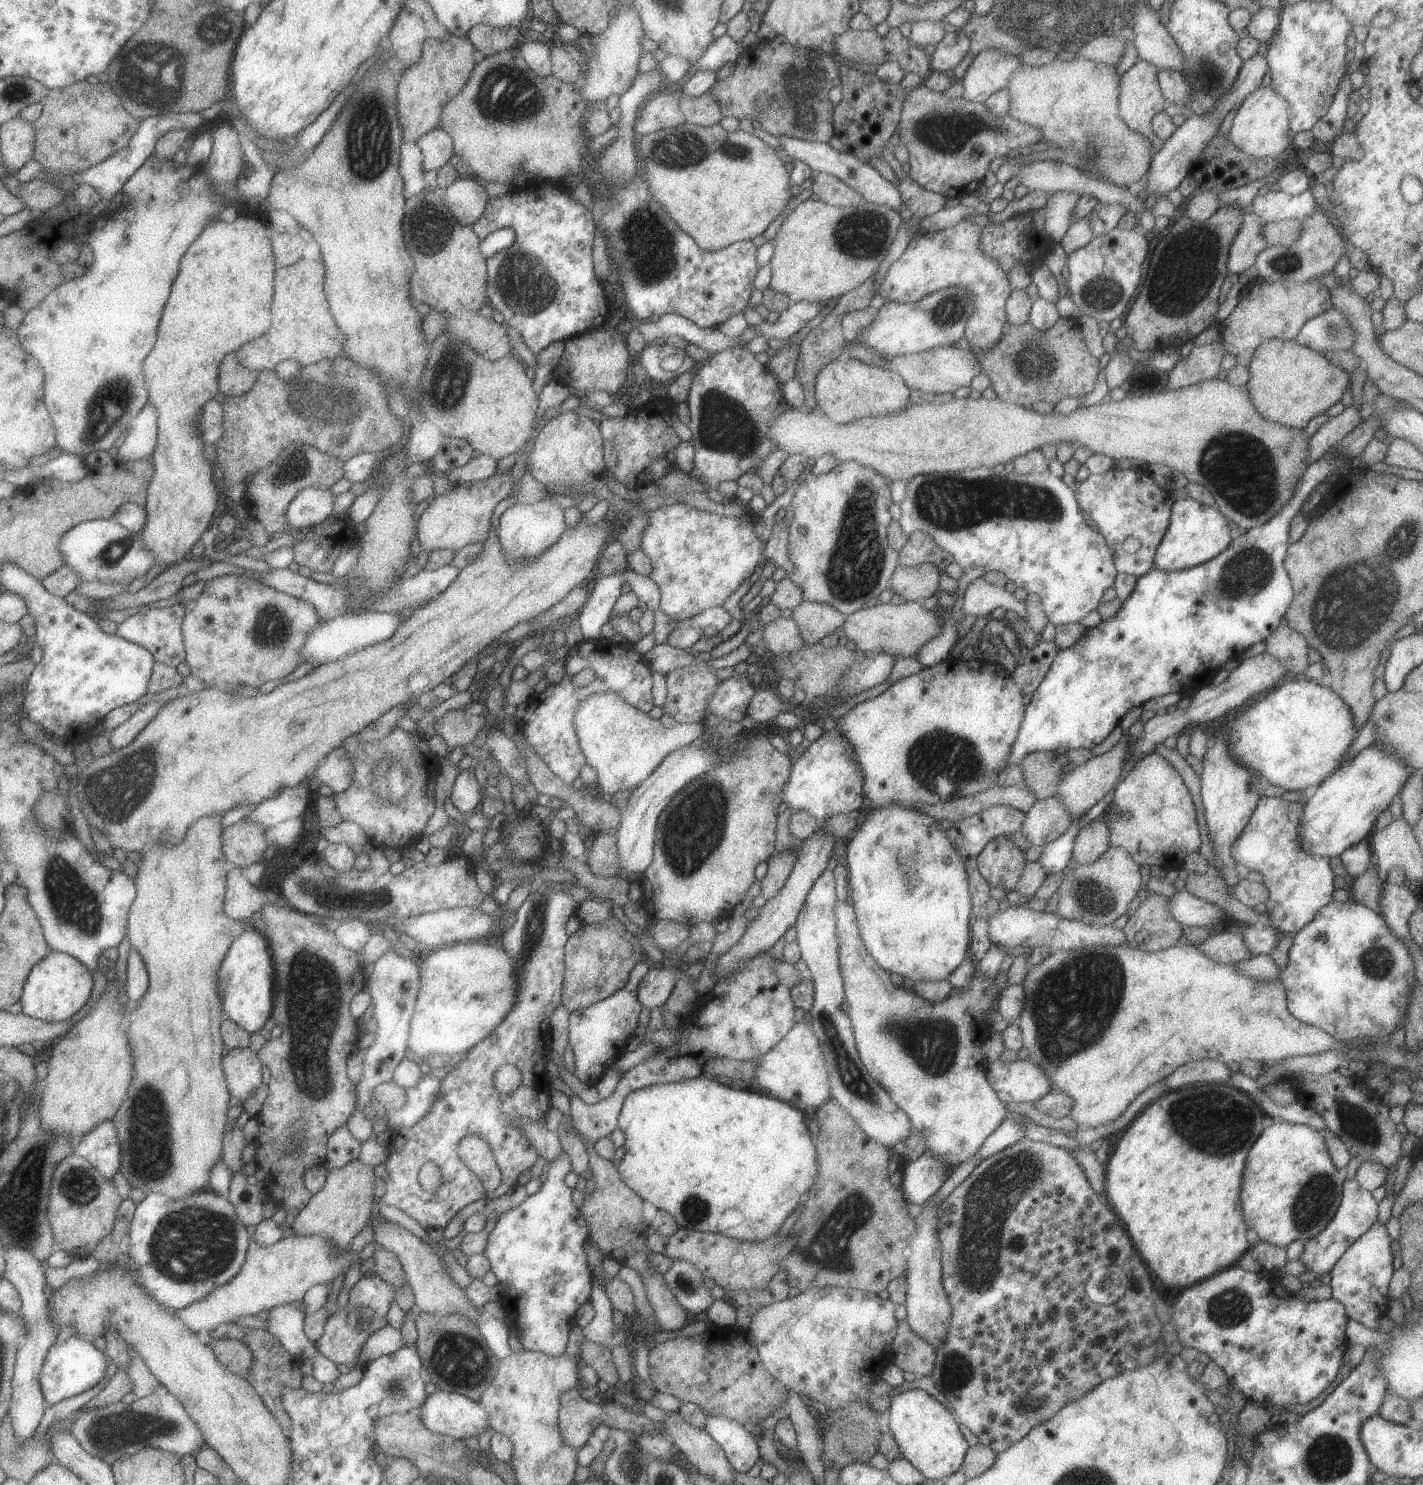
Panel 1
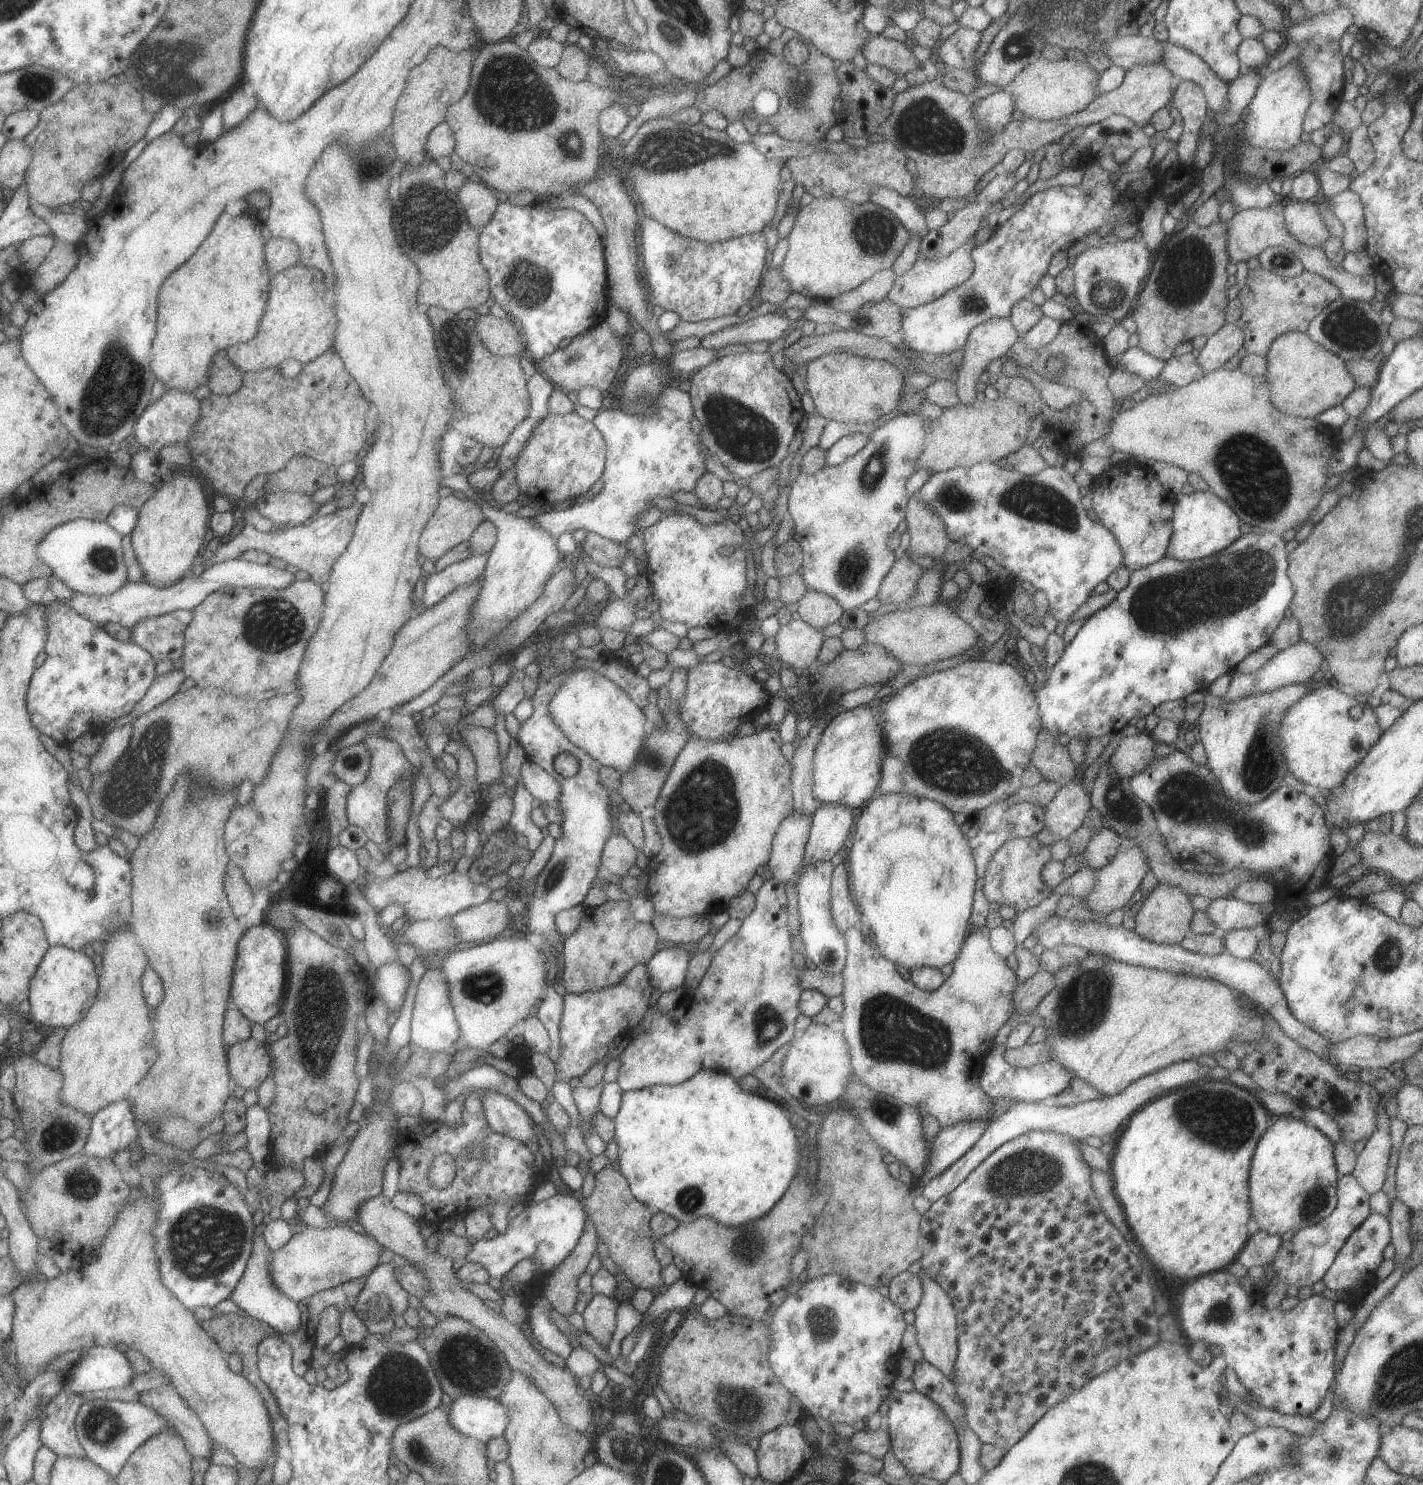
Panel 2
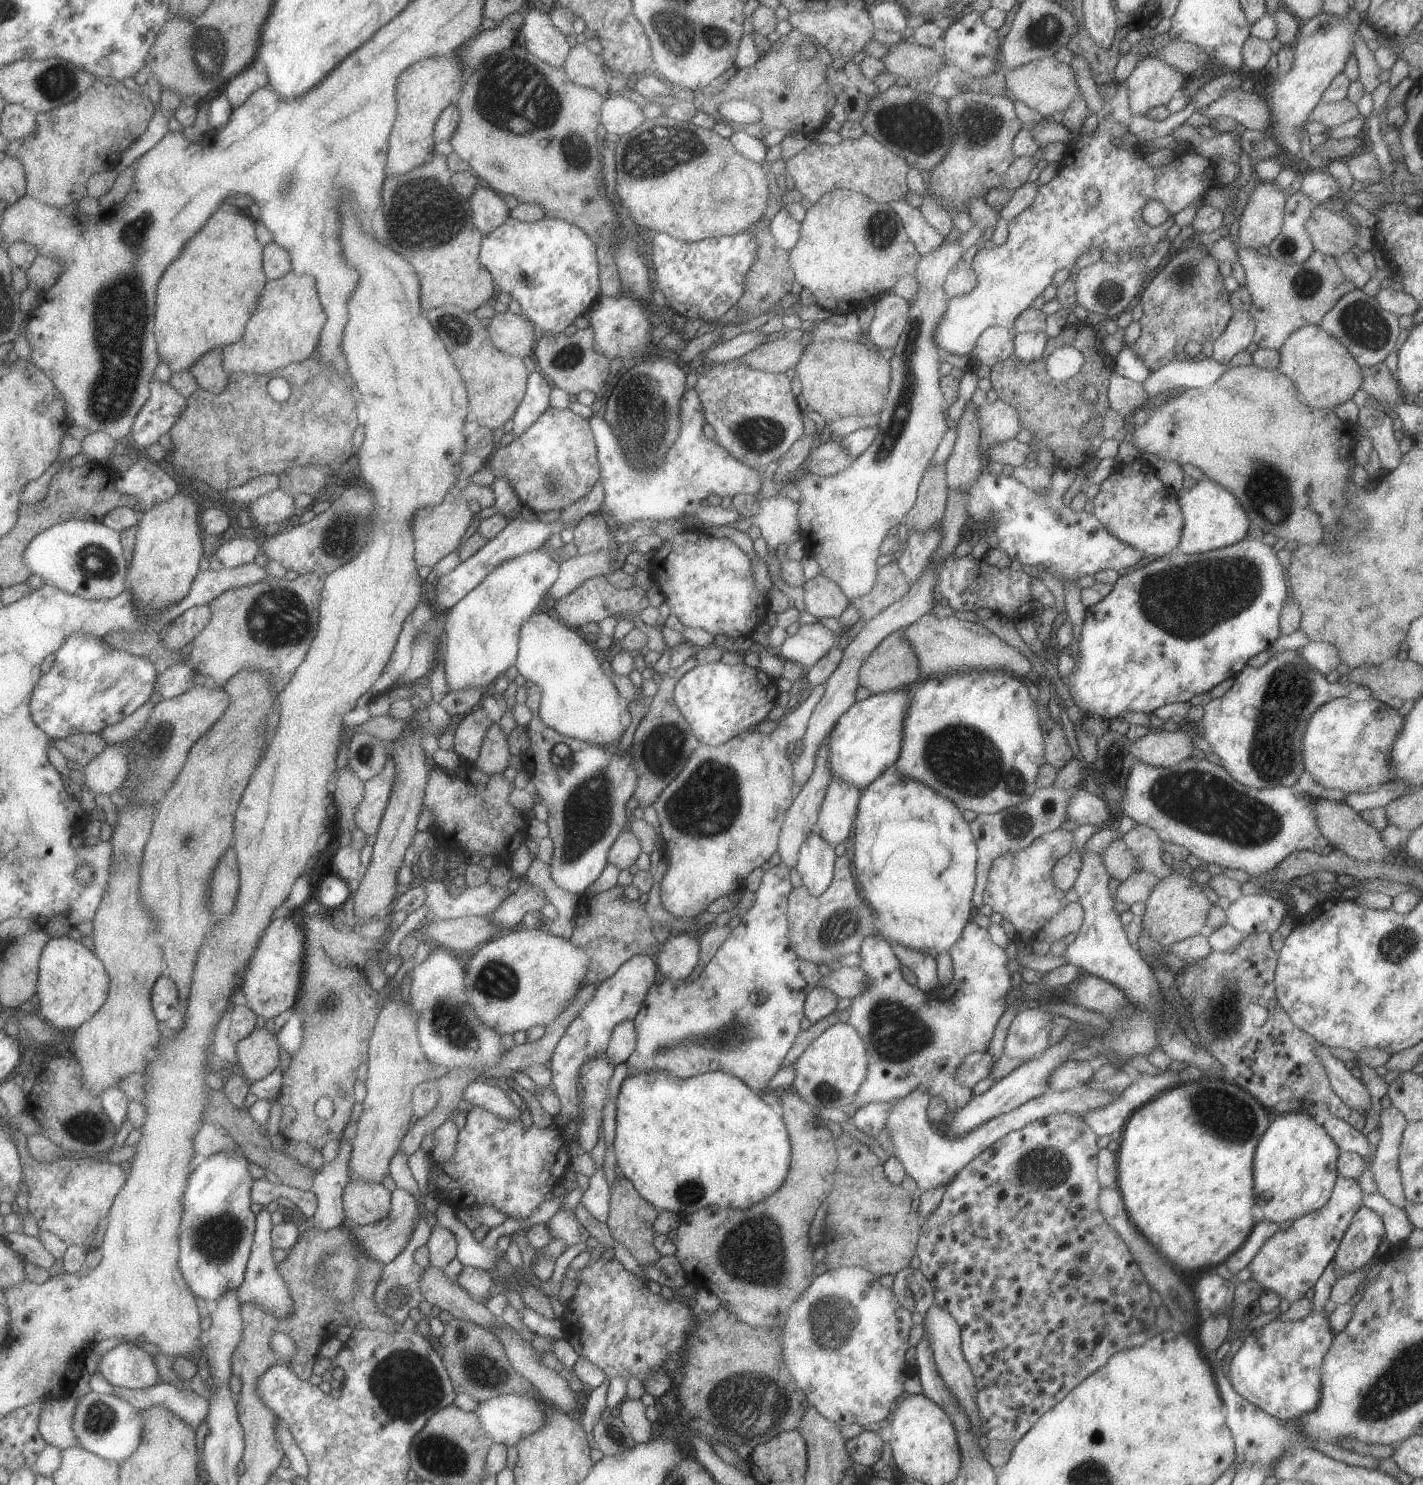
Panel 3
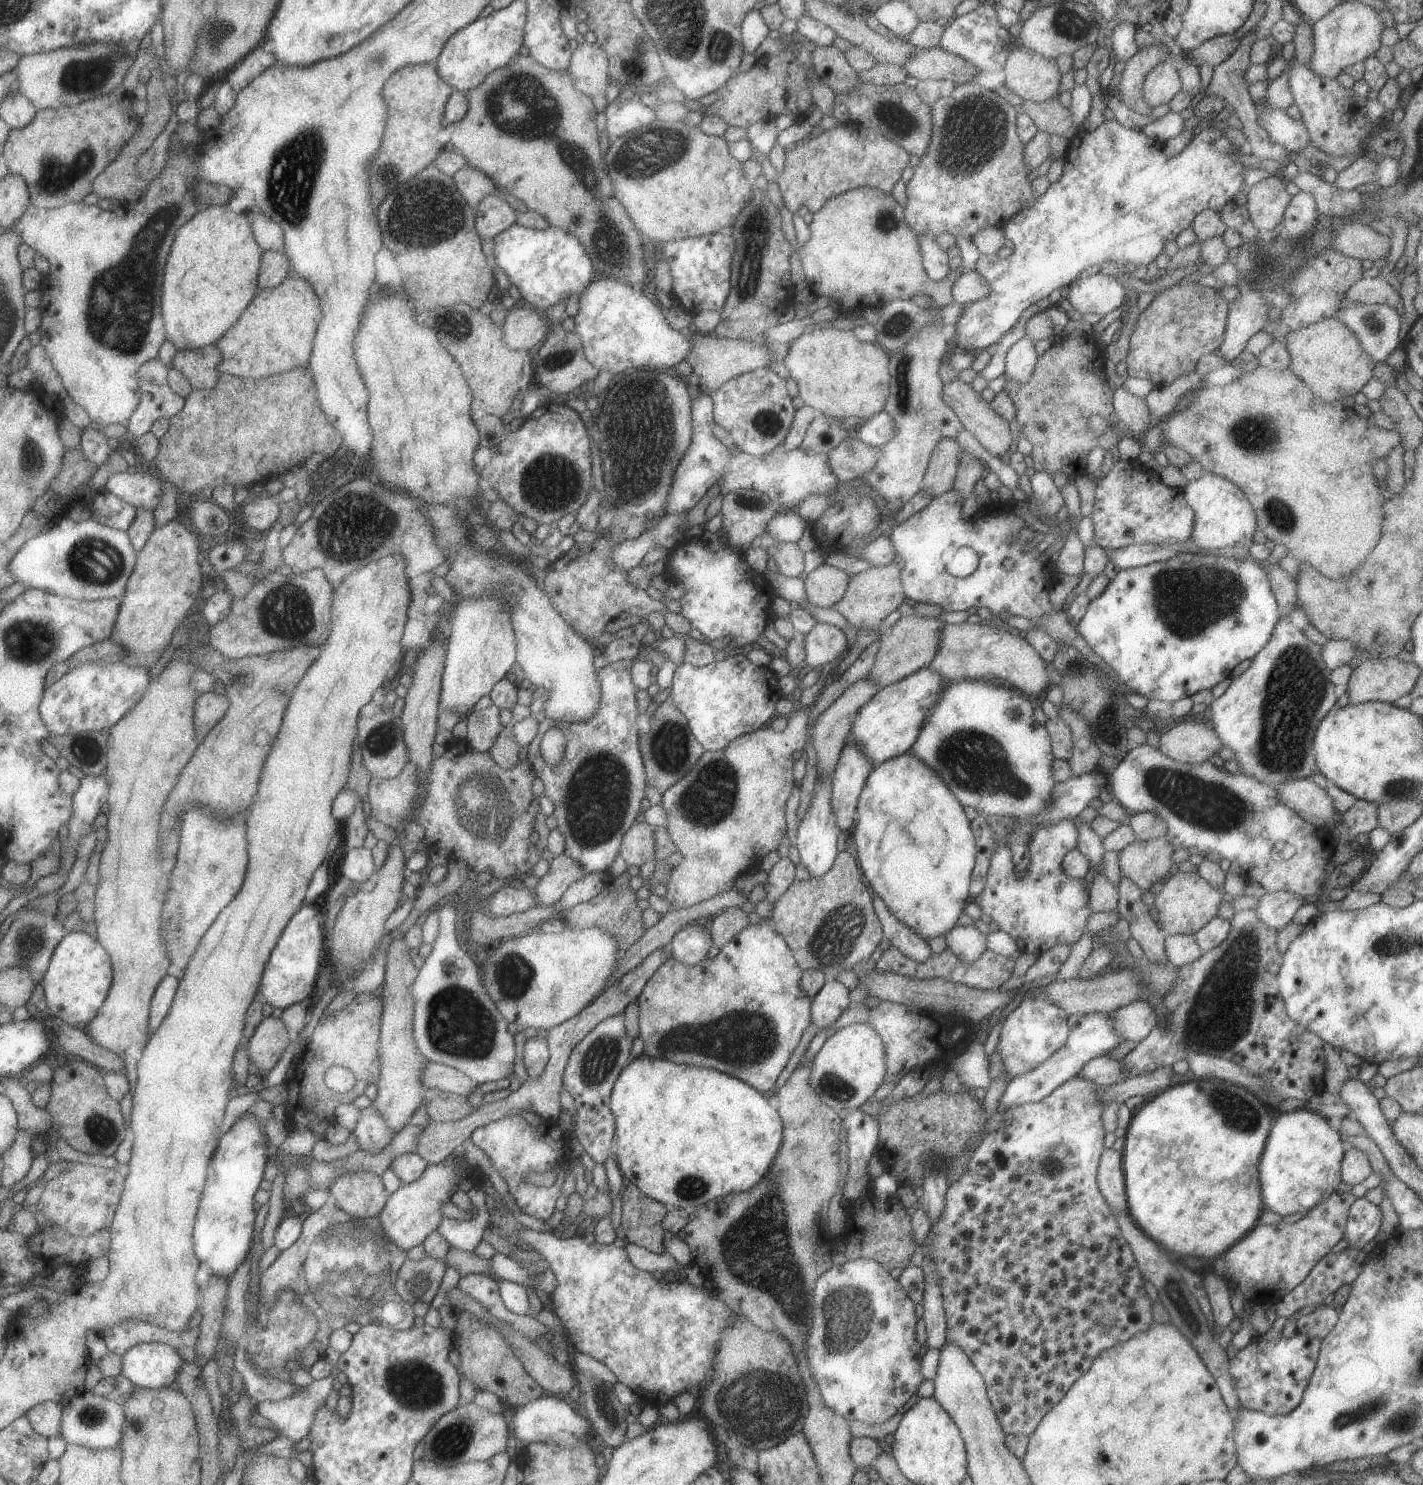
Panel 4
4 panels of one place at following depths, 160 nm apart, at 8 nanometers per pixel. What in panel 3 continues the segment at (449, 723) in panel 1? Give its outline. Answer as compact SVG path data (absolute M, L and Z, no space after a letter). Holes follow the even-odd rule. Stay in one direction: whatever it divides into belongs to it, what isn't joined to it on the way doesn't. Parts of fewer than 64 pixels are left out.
M495 722L487 729L473 766L488 775L502 773L507 768L509 755L508 741Z

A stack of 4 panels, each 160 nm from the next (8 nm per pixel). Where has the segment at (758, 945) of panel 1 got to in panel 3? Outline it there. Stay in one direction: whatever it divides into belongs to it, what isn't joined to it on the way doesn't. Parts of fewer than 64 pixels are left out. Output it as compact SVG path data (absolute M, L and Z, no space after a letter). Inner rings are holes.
M833 777L829 781L815 826L825 842L836 846L849 836L860 794L861 790L843 779Z

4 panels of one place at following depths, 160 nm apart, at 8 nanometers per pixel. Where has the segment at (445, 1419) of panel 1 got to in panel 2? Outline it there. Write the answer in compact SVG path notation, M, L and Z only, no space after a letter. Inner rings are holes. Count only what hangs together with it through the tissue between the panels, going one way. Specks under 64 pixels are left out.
M465 1395L452 1401L448 1419L457 1431L482 1443L503 1436L508 1414L497 1399Z

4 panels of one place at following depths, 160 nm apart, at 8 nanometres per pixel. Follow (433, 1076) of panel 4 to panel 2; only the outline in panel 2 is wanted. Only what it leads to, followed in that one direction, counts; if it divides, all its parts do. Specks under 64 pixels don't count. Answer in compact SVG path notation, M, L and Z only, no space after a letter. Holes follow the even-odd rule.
M486 1090L482 1094L482 1107L493 1132L507 1135L525 1143L533 1134L531 1118L514 1100L501 1093Z

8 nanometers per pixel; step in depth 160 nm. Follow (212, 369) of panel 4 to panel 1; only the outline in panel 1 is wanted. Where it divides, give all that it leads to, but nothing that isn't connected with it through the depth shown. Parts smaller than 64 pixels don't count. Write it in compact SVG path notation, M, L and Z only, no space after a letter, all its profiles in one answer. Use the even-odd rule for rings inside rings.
M233 354L226 356L220 372L220 392L227 397L242 395L250 390L257 380L257 376L256 371L243 368L243 365L239 364L239 360L233 358Z

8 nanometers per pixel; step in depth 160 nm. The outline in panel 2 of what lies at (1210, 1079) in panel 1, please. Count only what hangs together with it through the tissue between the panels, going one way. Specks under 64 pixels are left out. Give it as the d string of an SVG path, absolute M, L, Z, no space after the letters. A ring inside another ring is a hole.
M1197 1062L1171 1063L1165 1068L1160 1068L1133 1080L1117 1094L1077 1103L1070 1107L1047 1106L1043 1101L1013 1101L1006 1111L994 1115L985 1132L963 1156L954 1160L945 1170L942 1170L940 1175L934 1176L922 1186L920 1195L932 1203L939 1197L950 1193L992 1150L1001 1146L1001 1143L1007 1142L1028 1130L1037 1129L1068 1134L1077 1142L1083 1142L1086 1136L1097 1136L1097 1138L1107 1136L1107 1134L1116 1136L1123 1128L1127 1118L1137 1109L1173 1090L1175 1086L1185 1086L1187 1082L1201 1080L1205 1074L1207 1074L1207 1067L1197 1064Z

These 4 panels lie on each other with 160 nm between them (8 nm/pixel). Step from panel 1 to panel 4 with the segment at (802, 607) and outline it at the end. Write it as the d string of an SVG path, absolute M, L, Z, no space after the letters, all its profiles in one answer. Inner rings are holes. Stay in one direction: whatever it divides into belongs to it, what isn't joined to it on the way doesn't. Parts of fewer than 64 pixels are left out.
M822 563L804 579L804 591L811 604L830 608L843 596L849 579L843 570Z

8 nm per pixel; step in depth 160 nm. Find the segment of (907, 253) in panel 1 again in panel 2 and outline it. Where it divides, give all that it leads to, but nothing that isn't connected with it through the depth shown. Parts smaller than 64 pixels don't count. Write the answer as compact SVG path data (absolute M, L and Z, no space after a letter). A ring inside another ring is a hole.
M974 236L965 241L951 254L940 259L924 259L917 256L913 267L901 276L895 276L885 299L898 304L902 309L912 309L939 298L944 292L963 284L974 270L970 252L974 246ZM990 318L969 332L965 341L962 363L954 382L957 390L975 390L977 377L989 361L1002 357L1018 339L1010 320Z

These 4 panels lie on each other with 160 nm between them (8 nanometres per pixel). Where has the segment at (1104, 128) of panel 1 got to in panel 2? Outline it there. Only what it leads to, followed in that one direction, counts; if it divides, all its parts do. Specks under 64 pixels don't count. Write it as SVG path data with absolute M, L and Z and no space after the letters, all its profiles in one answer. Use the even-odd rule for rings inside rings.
M1042 56L1038 60L1022 68L1008 86L1015 109L1025 117L1039 120L1057 120L1069 114L1081 112L1097 96L1097 74L1088 65L1079 61L1067 60L1046 61Z

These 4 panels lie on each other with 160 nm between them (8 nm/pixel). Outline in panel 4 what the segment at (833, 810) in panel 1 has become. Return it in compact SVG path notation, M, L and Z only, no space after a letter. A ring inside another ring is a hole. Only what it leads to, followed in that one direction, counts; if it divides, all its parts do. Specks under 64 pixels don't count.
M923 667L881 687L854 716L849 738L860 744L873 766L895 755L902 755L911 750L924 720L947 685L948 682L939 673Z

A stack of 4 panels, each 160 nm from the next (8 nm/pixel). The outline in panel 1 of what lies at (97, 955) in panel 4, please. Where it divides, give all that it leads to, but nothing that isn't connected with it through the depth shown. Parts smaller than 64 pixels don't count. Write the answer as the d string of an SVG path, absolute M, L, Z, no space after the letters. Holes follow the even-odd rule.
M51 951L29 975L21 1000L23 1012L50 1023L69 1021L89 1002L93 984L93 974L86 964L65 951Z

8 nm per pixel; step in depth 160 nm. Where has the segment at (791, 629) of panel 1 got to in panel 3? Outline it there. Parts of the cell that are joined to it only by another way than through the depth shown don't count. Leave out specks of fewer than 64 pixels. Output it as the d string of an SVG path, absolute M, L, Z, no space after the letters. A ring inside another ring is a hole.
M820 623L798 626L793 636L786 636L775 653L784 661L795 661L803 669L815 664L837 644L837 636Z

